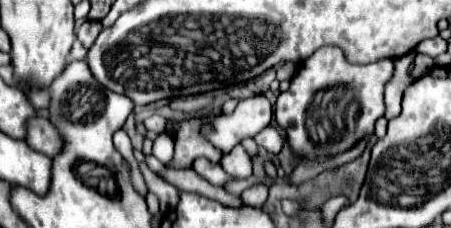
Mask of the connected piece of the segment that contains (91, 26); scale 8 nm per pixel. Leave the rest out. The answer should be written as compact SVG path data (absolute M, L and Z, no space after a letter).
M83 21L81 23L81 27L77 29L77 39L81 41L81 45L85 47L85 49L89 49L91 47L91 43L97 39L97 35L101 33L101 23L99 21Z

